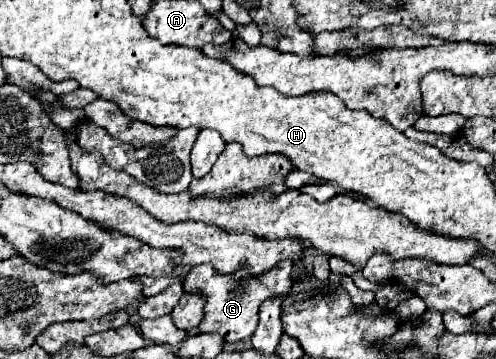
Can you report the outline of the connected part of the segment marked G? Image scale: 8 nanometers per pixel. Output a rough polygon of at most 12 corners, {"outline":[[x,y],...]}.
{"outline":[[210,264],[190,270],[188,292],[208,296],[200,334],[238,342],[254,334],[258,308],[288,296],[292,264],[262,282],[220,276]]}

